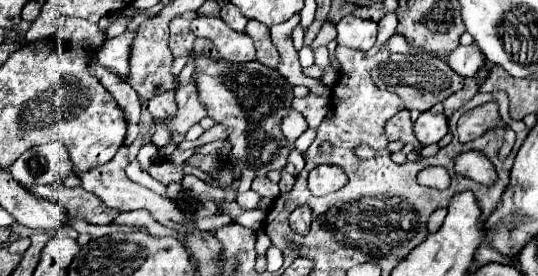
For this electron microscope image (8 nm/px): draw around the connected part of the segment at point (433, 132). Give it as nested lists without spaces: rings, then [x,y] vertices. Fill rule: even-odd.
[[[425,111],[415,121],[415,135],[423,145],[437,143],[447,133],[447,119],[445,115],[435,115],[431,111]]]

